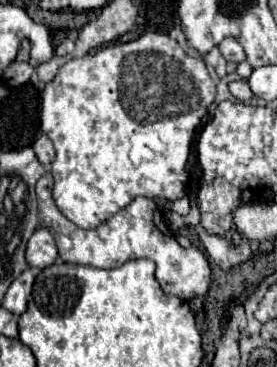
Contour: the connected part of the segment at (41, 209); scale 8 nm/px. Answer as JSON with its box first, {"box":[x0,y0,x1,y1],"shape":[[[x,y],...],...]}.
{"box":[36,174,210,300],"shape":[[[44,174],[36,184],[36,196],[38,196],[38,218],[40,226],[48,228],[52,236],[56,238],[56,246],[60,252],[60,258],[64,262],[74,264],[88,264],[96,268],[118,268],[128,260],[136,258],[150,258],[156,262],[156,280],[160,282],[162,290],[166,294],[174,294],[182,300],[192,300],[194,296],[206,294],[210,286],[210,266],[204,254],[196,248],[182,248],[174,234],[168,230],[168,226],[162,220],[162,214],[156,208],[156,202],[150,198],[136,198],[126,208],[122,208],[114,218],[100,224],[98,228],[84,230],[78,228],[74,222],[70,222],[54,204],[52,198],[52,176]]]}

